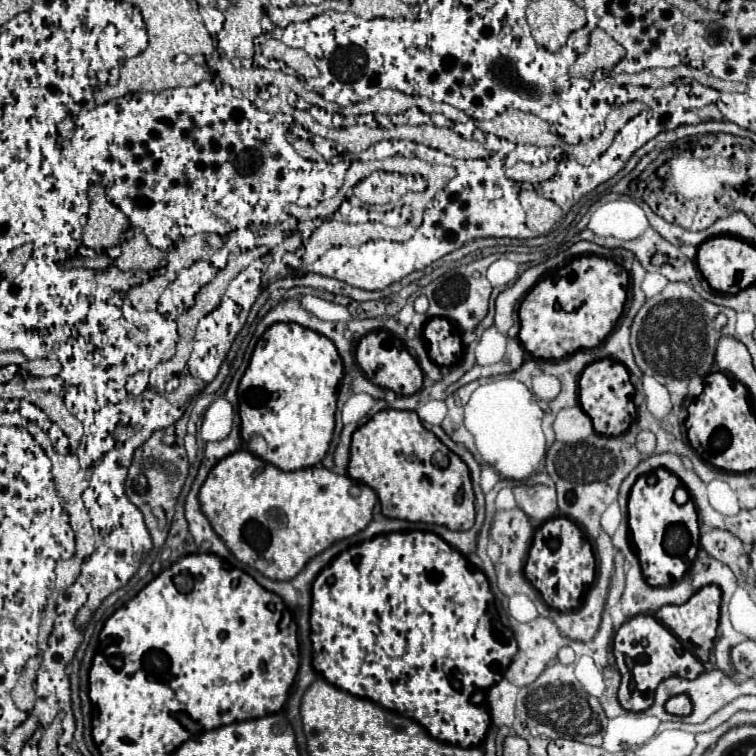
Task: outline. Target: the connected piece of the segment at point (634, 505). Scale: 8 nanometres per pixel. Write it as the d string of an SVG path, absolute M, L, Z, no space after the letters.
M657 468L637 478L629 494L629 528L637 548L637 558L649 586L667 586L683 578L699 550L697 510L691 500L677 504L673 494L681 486L679 478L665 468Z

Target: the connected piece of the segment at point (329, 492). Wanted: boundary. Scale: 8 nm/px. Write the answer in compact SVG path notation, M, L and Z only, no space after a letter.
M237 450L225 456L209 472L199 492L199 504L215 534L227 544L227 548L239 562L259 570L271 580L291 580L313 556L327 550L331 544L361 532L371 522L377 494L367 484L357 482L349 476L335 474L325 466L283 472L259 460L249 450Z

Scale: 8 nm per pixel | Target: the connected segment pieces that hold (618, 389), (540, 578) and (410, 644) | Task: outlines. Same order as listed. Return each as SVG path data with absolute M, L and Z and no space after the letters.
M611 358L589 364L579 378L579 404L585 410L585 414L591 418L595 432L603 436L619 436L629 428L631 418L635 418L637 412L633 404L633 394L635 388L629 382L627 368Z
M555 516L539 526L525 564L525 578L541 592L553 610L567 612L579 608L583 594L595 580L595 556L581 528L565 516Z
M421 530L377 534L369 540L349 546L327 568L319 572L319 576L313 582L311 646L313 646L313 668L327 682L359 698L367 698L383 706L383 710L395 710L395 714L407 714L407 718L415 718L415 722L419 722L419 726L423 726L423 730L427 730L431 738L439 738L439 742L455 742L455 746L483 746L485 732L491 724L491 718L487 712L487 692L495 682L503 678L503 670L507 670L517 650L513 632L507 626L503 626L499 620L485 574L479 568L471 566L467 558L459 554L459 550L455 550L453 546L447 546L443 538L439 538L433 532L421 532Z

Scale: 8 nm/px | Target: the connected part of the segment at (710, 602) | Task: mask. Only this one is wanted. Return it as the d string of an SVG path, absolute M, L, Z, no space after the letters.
M703 586L697 590L685 604L681 606L663 606L655 612L655 618L667 626L681 642L683 646L693 652L701 662L709 660L709 652L717 634L717 624L719 624L719 602L721 602L721 590L717 586Z

